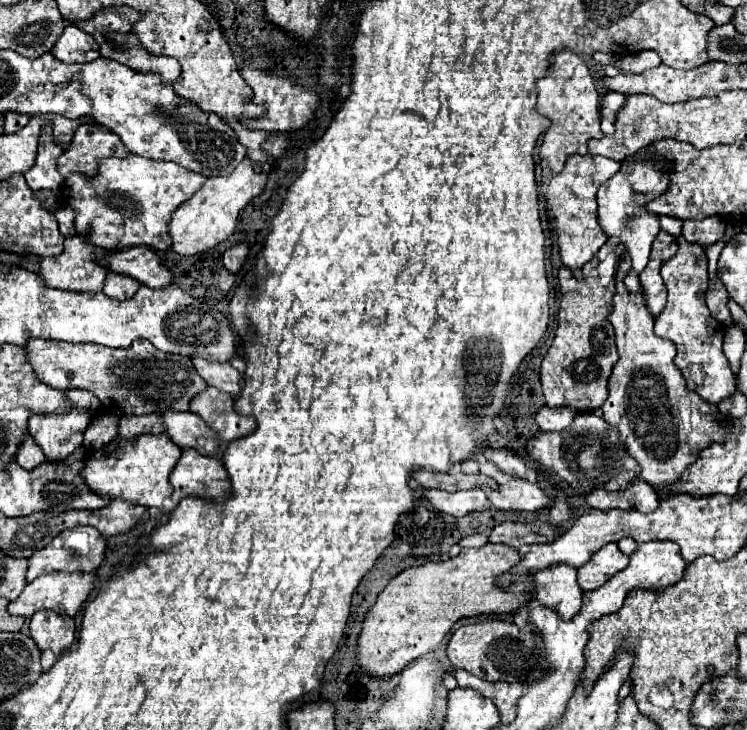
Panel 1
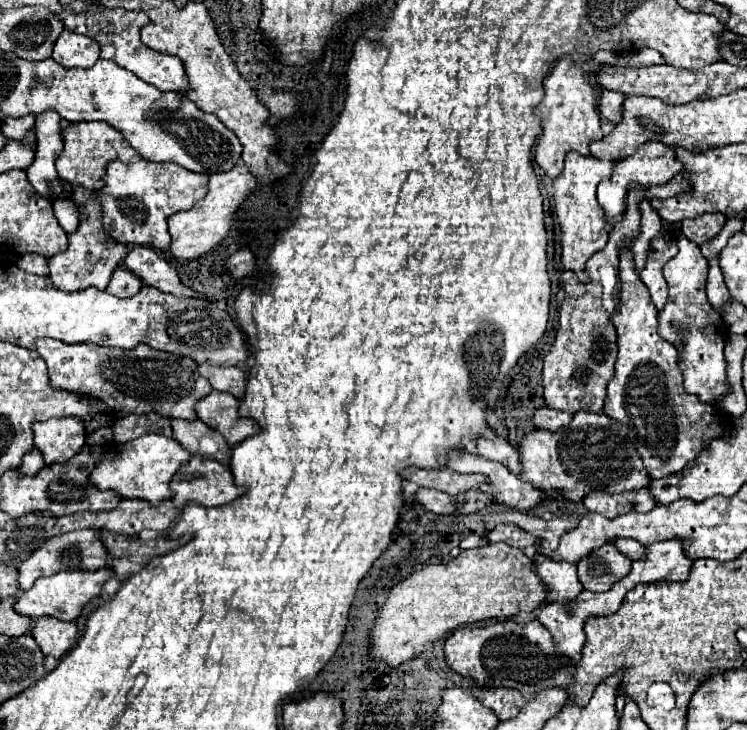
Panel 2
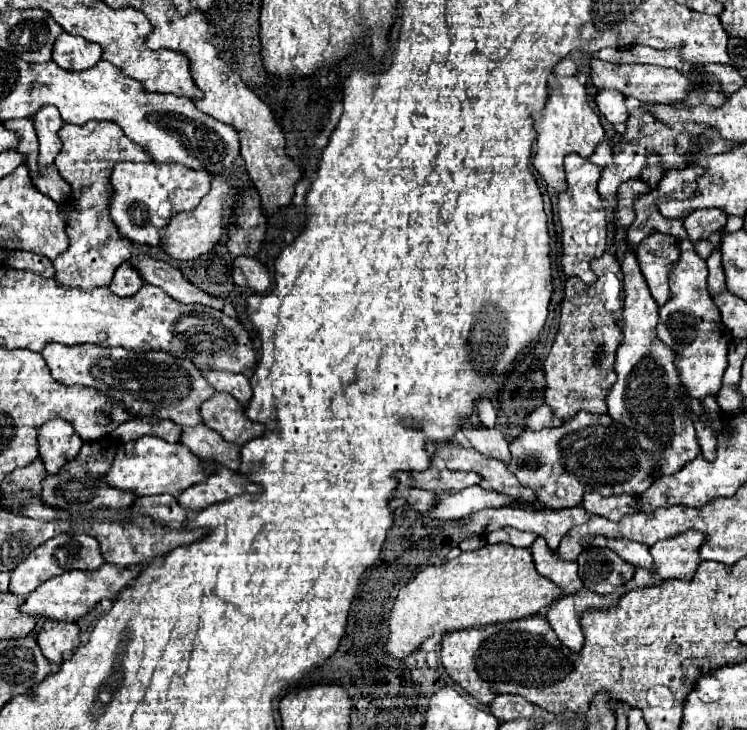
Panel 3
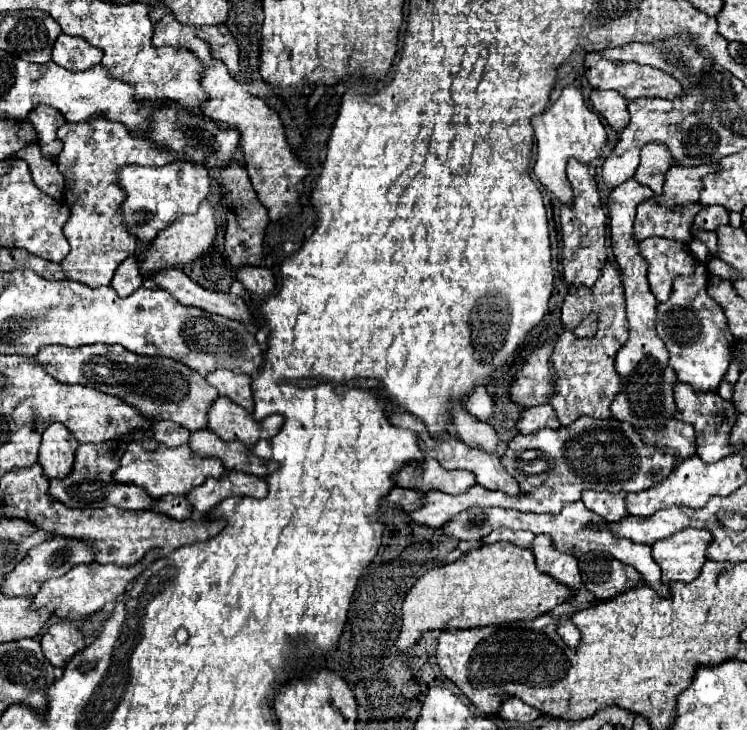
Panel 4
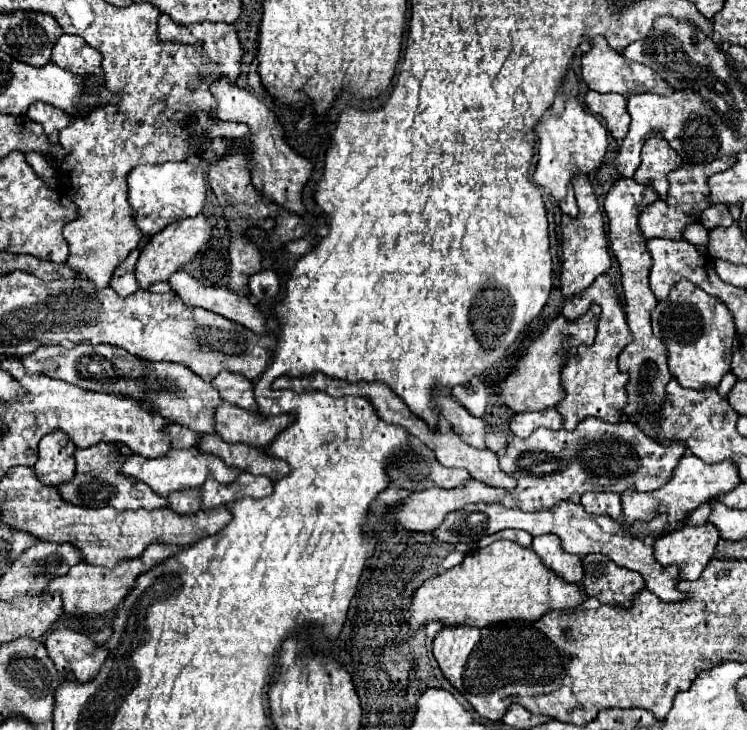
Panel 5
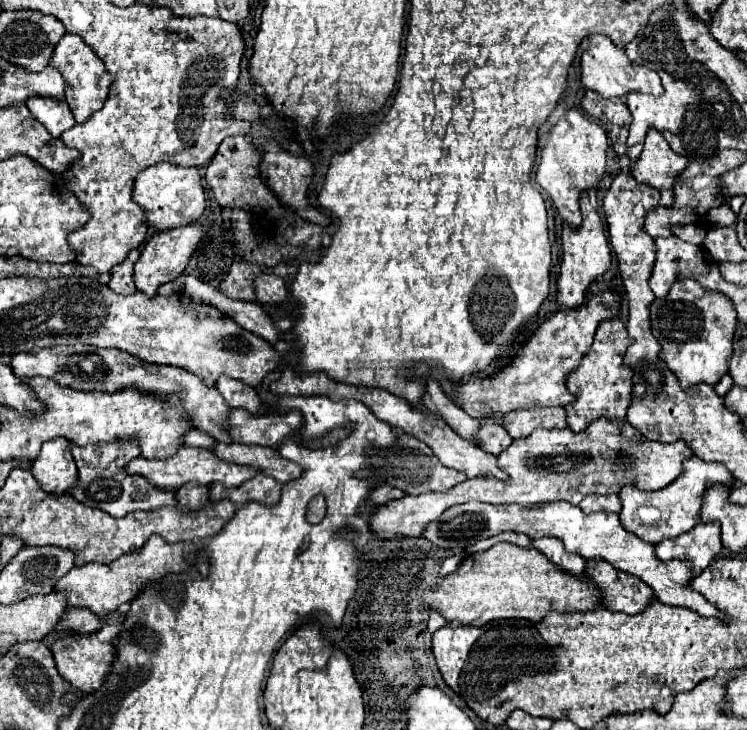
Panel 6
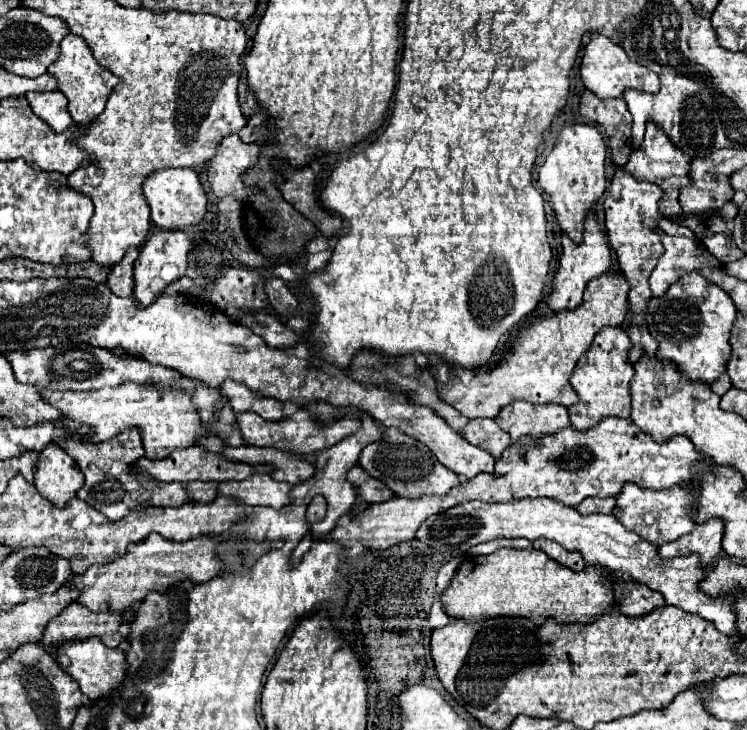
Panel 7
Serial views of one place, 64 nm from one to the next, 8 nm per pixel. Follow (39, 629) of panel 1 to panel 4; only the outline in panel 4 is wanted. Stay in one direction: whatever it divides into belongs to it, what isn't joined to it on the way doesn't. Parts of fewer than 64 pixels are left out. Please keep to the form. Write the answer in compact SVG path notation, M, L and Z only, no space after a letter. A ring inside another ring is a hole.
M54 622L42 634L40 644L50 664L64 668L74 652L80 652L84 648L84 638L82 632L70 622Z

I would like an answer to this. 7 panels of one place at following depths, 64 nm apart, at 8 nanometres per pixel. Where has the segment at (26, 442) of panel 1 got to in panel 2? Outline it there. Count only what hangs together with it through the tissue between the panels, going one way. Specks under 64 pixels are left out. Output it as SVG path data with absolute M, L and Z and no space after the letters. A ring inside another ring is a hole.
M32 448L30 452L26 452L24 454L24 458L22 458L22 464L20 464L20 472L24 472L26 476L34 476L40 468L44 466L44 460L42 460L42 454L40 454L40 450L38 448Z

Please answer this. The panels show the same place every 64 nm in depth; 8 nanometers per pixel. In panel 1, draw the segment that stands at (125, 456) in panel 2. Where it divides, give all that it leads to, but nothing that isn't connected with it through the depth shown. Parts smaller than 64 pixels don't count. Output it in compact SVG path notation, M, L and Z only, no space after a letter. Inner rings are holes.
M142 434L138 438L116 438L114 442L106 444L102 448L102 454L92 454L86 460L86 466L82 468L82 478L86 480L88 488L110 500L128 500L132 504L142 506L158 506L162 508L162 502L172 494L168 476L172 468L176 466L176 460L180 458L180 448L168 440L164 434Z

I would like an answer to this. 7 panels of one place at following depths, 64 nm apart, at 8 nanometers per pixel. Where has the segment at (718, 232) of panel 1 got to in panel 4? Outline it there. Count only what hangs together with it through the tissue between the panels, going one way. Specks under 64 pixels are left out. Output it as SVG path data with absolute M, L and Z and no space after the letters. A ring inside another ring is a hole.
M704 206L692 222L692 232L694 230L716 230L722 224L728 224L728 210L724 206Z

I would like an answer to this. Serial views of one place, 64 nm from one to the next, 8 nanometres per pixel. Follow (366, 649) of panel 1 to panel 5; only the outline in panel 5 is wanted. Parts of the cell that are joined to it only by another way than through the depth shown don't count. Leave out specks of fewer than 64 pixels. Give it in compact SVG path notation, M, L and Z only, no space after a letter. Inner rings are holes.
M498 540L486 548L468 552L462 564L428 578L416 588L410 602L408 634L416 634L428 622L440 622L442 626L490 626L506 620L534 622L550 610L576 608L582 600L580 588L544 568L532 548Z

